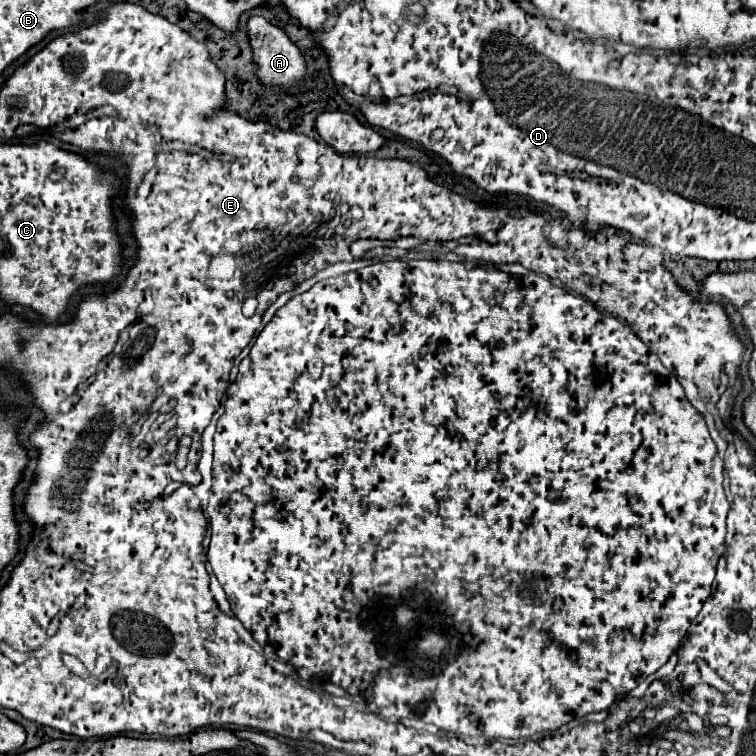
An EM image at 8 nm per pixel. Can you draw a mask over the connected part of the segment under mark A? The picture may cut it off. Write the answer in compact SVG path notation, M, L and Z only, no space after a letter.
M251 17L247 27L249 27L251 49L255 55L255 65L259 67L257 69L259 79L263 79L263 83L267 83L267 85L285 85L285 87L301 83L305 77L305 59L303 59L299 47L281 29L277 29L263 17Z

